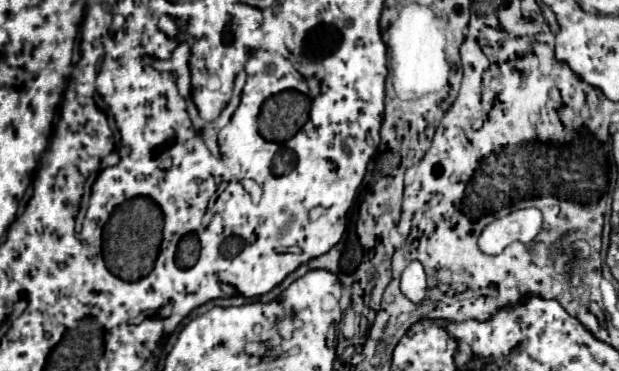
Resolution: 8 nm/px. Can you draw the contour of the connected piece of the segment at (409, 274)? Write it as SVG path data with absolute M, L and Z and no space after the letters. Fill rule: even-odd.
M410 262L408 268L402 272L400 290L414 304L420 304L426 298L426 276L420 262Z

